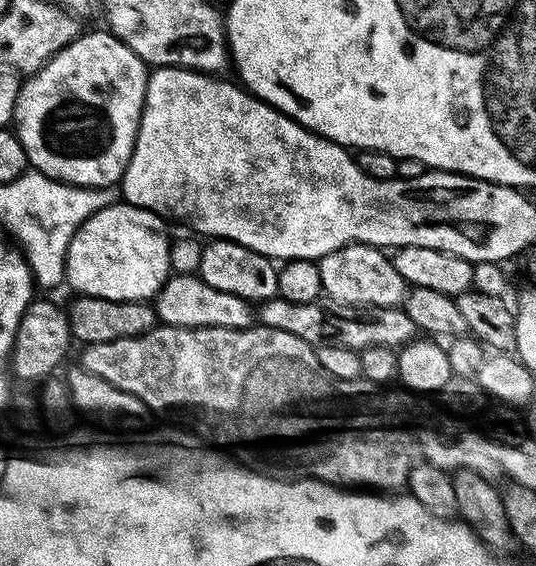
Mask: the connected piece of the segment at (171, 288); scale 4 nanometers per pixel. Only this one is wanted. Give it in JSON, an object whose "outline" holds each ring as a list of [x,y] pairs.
{"outline":[[[197,274],[193,276],[171,275],[152,303],[159,321],[177,328],[248,328],[256,320],[255,309],[247,301],[240,299],[236,294],[224,294],[224,290],[216,290],[208,286],[208,282],[204,282]]]}

